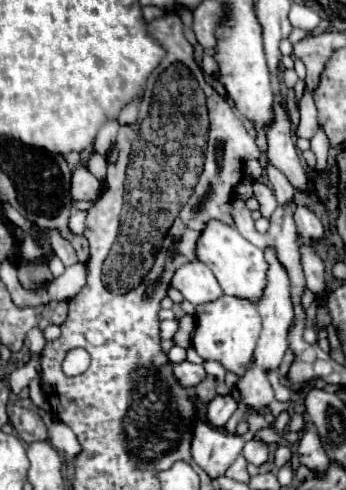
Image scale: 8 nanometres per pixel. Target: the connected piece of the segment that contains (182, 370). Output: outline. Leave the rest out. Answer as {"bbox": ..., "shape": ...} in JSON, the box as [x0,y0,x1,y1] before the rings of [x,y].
{"bbox":[172,360,206,388],"shape":[[[184,360],[178,364],[172,364],[172,374],[184,388],[194,388],[206,376],[206,370],[200,364],[192,364]]]}

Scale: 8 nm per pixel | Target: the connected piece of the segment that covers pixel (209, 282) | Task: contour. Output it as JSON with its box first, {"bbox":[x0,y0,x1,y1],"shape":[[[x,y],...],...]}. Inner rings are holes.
{"bbox":[170,260,222,306],"shape":[[[192,260],[188,264],[182,264],[174,272],[170,286],[180,290],[180,294],[186,300],[190,300],[194,306],[204,304],[204,302],[212,302],[222,296],[222,288],[218,286],[212,270],[200,260]]]}

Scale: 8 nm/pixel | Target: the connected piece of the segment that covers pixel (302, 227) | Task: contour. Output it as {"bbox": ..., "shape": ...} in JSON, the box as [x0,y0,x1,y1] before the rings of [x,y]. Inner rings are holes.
{"bbox":[294,206,324,240],"shape":[[[298,206],[296,208],[296,214],[294,214],[294,220],[296,220],[296,226],[298,226],[298,232],[306,238],[312,238],[312,240],[318,240],[324,230],[322,230],[322,222],[318,220],[318,216],[304,208],[304,206]]]}

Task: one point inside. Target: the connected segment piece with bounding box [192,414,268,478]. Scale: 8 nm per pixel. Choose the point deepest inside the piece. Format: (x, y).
(214, 450)

